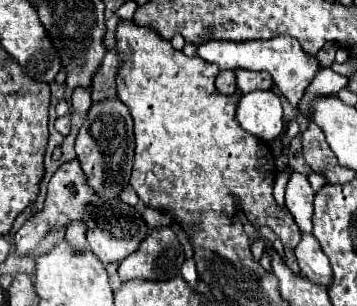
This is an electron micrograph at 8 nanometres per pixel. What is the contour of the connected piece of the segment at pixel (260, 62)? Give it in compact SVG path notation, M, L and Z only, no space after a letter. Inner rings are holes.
M274 36L270 40L248 40L242 44L234 44L234 42L222 42L222 40L212 40L206 44L200 44L196 54L208 62L214 62L220 66L220 70L236 70L236 68L244 68L244 70L266 70L270 72L270 76L274 78L276 86L280 88L280 92L286 96L286 100L296 108L298 100L302 98L306 86L310 84L310 80L314 78L316 70L320 70L316 58L308 58L298 40L294 40L292 36Z

